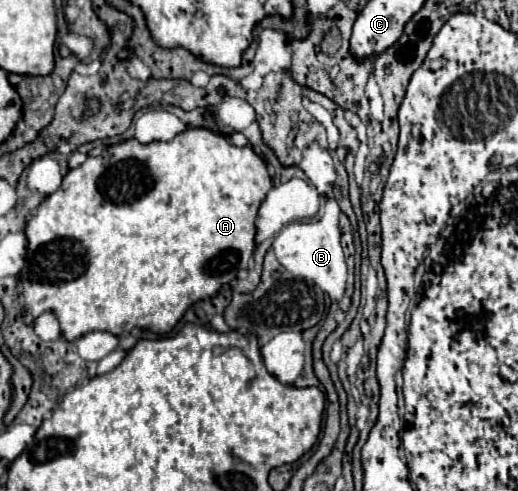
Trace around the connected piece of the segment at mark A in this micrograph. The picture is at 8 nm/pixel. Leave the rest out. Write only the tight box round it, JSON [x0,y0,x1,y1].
[22,128,272,342]

